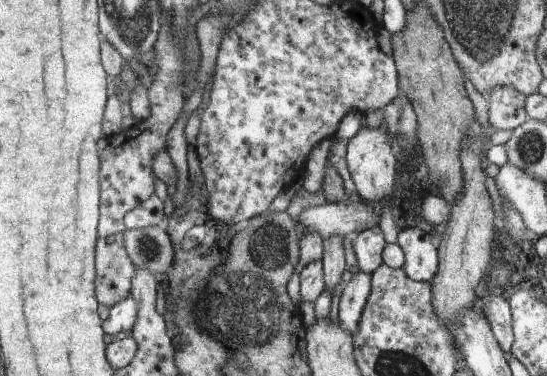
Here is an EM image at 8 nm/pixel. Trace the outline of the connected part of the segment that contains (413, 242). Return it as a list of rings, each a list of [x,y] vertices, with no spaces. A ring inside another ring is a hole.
[[[419,227],[399,230],[398,245],[405,255],[403,268],[410,278],[431,282],[440,268],[438,242]]]

